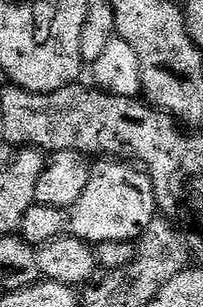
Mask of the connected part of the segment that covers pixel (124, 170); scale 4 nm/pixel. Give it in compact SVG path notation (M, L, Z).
M101 158L92 165L87 190L71 206L66 208L42 208L27 210L19 233L28 244L40 246L57 240L60 236L79 238L90 246L125 240L140 241L147 226L158 215L153 180L148 172L132 163L116 158Z

